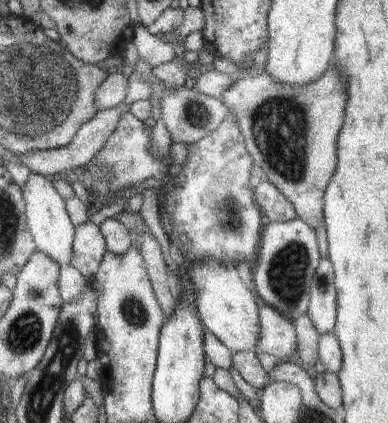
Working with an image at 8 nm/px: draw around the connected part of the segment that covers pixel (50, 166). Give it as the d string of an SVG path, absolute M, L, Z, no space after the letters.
M120 103L117 107L98 111L92 120L83 124L74 136L68 146L52 149L49 151L30 151L25 155L16 155L22 161L22 164L29 168L32 173L41 174L42 176L52 176L54 174L63 174L74 168L86 168L91 160L102 150L108 137L117 127L120 117L131 110L128 103Z

